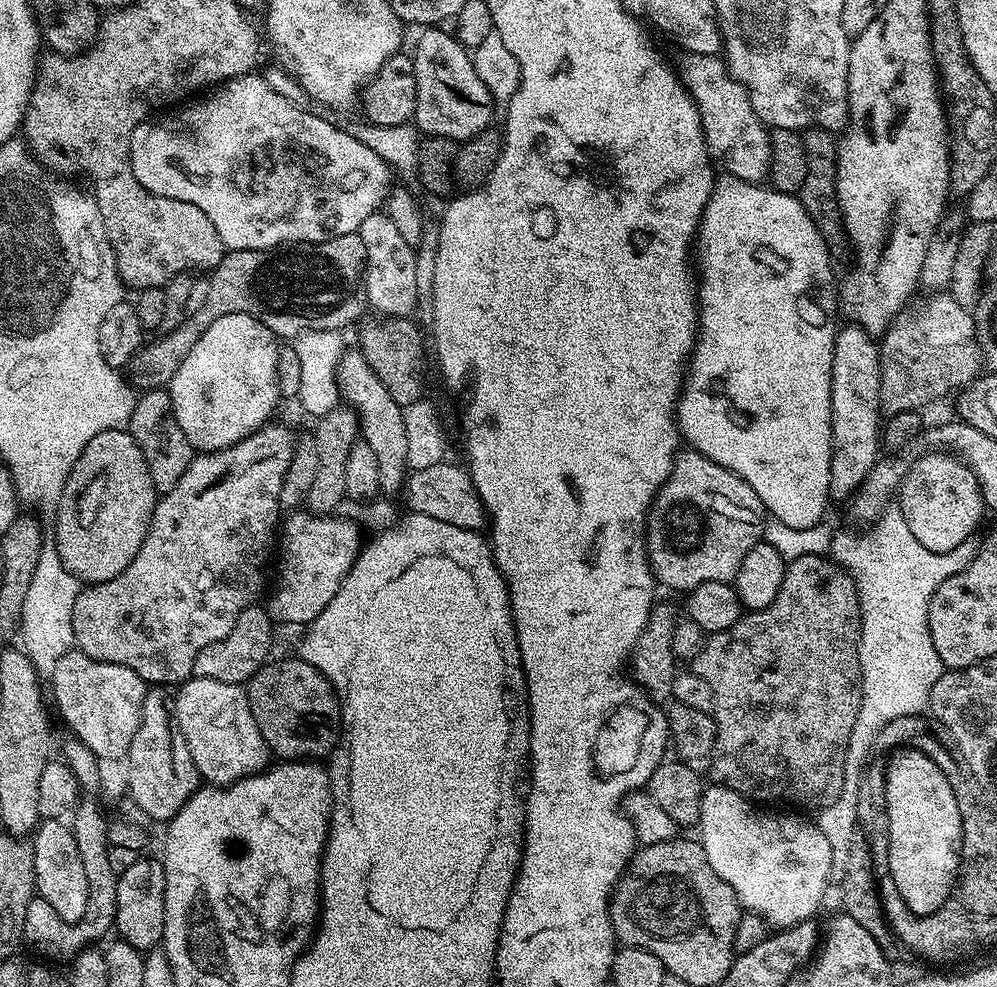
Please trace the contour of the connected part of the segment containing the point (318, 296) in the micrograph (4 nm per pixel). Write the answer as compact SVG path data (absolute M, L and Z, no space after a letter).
M359 232L342 234L317 244L285 244L266 250L225 251L222 262L218 262L218 266L212 269L207 277L208 289L202 307L187 313L182 324L172 333L161 335L157 344L145 343L132 355L131 362L126 365L126 372L133 389L147 390L171 385L174 374L178 374L178 366L182 366L182 358L190 354L194 342L198 342L198 338L206 334L208 327L226 314L250 314L258 318L258 322L265 324L277 338L295 338L310 331L317 323L316 315L320 308L336 308L339 304L341 322L354 323L360 316L360 308L356 305L356 292L358 296L362 288L365 264L366 246L362 246Z

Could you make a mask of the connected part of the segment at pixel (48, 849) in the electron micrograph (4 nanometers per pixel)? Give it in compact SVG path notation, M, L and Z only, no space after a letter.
M60 818L45 819L35 829L30 843L34 854L35 895L50 902L50 907L58 913L58 918L71 924L78 922L82 914L86 914L88 879L86 866L82 866L82 854L78 850L78 842L74 842L71 827Z

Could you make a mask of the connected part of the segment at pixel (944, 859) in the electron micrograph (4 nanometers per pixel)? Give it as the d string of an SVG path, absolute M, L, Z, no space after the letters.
M904 746L891 753L885 770L886 806L884 815L888 822L888 870L910 911L918 916L930 915L946 902L957 884L960 870L960 843L963 842L962 817L957 799L946 775L913 746Z

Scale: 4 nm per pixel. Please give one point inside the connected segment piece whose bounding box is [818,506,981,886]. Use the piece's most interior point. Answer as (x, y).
(896, 577)

